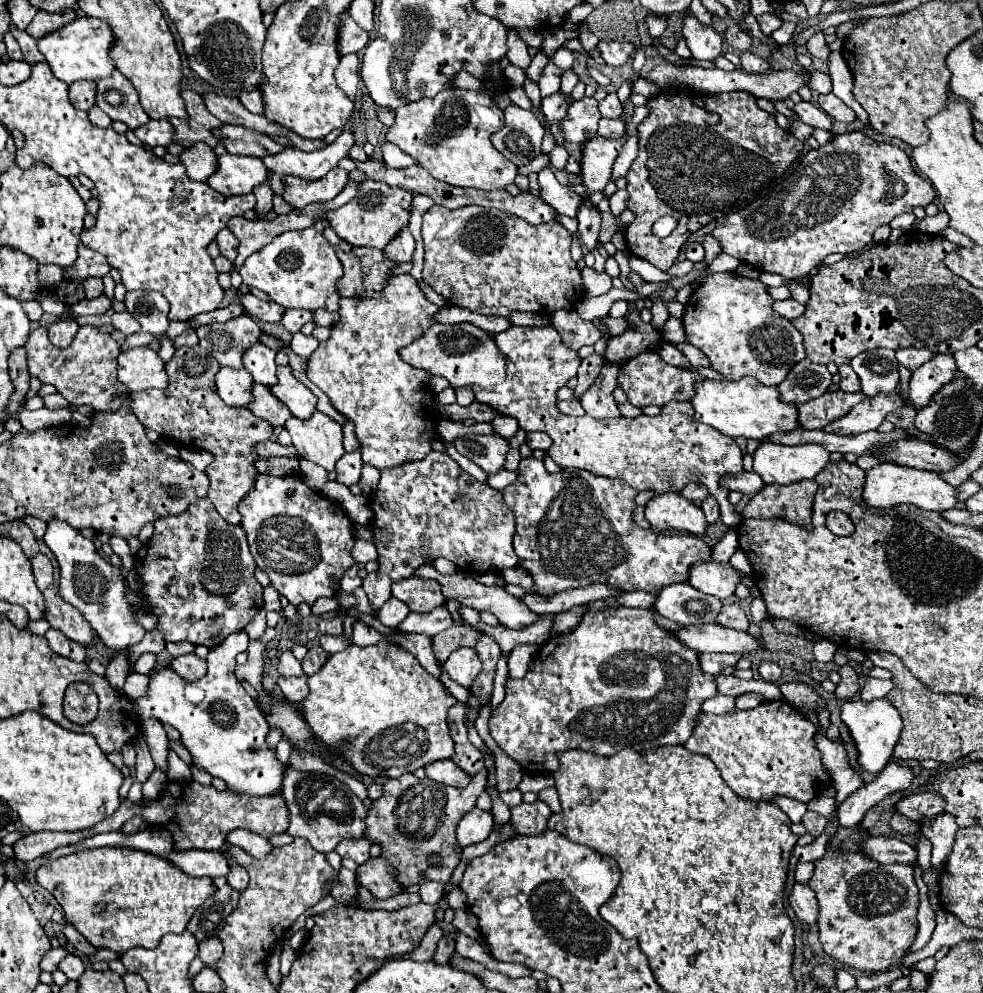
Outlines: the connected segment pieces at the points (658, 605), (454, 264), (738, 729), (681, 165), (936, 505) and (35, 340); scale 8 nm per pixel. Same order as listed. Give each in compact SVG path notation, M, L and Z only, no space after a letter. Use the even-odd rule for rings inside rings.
M689 583L667 585L657 593L653 605L663 617L681 623L681 625L697 625L697 623L713 623L715 613L721 609L721 601L703 595L693 589Z
M433 205L423 215L423 245L425 265L423 281L431 285L449 305L465 307L481 315L509 317L513 311L533 311L551 315L559 309L575 309L583 297L583 279L577 263L571 259L571 233L557 221L531 225L515 215L499 213L495 209L479 209L469 205L463 209L443 209Z
M765 701L763 705L747 711L731 711L723 715L699 713L695 729L683 747L687 747L691 753L707 755L721 771L723 781L743 799L773 801L775 797L791 797L809 803L831 785L831 777L825 773L821 763L821 753L815 747L815 733L817 727L787 701Z
M671 89L663 91L661 95L649 99L649 115L639 123L639 155L633 161L629 173L627 173L627 191L629 201L627 207L635 213L635 221L627 225L625 229L625 241L631 255L637 255L641 259L647 259L657 269L667 271L683 243L699 231L703 225L717 221L721 223L727 215L733 211L739 211L747 207L761 187L765 185L767 177L783 173L791 161L797 157L797 151L801 147L801 141L797 141L791 133L787 133L783 127L777 125L775 117L763 109L757 107L755 97L751 93L719 93L719 95L703 95L705 107L693 105L693 95L685 89ZM711 113L719 115L717 125L707 125L707 117ZM671 215L677 219L677 227L673 233L665 239L659 239L653 235L651 227L653 223L663 217Z
M879 463L865 473L863 485L863 501L873 509L895 509L899 505L915 505L925 511L947 511L957 503L957 487L945 483L937 473L921 471L921 469L907 469L901 465L887 465Z
M37 327L29 335L25 351L29 375L37 377L41 383L53 385L57 393L61 393L75 407L91 405L95 411L101 413L117 411L129 395L129 389L121 381L117 381L117 357L121 347L109 333L101 331L99 327L79 327L73 343L65 349L51 345L51 341L47 339L47 329Z

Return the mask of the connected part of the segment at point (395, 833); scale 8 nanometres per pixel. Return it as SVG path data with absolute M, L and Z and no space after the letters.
M487 769L479 771L463 789L441 785L431 779L417 779L413 773L405 773L399 779L387 779L383 785L383 797L373 801L371 809L367 811L365 835L369 841L383 847L381 855L387 857L387 861L391 861L391 865L399 871L397 881L401 881L405 887L421 883L423 879L439 883L449 881L461 853L461 847L455 845L455 825L463 813L475 807L485 783Z

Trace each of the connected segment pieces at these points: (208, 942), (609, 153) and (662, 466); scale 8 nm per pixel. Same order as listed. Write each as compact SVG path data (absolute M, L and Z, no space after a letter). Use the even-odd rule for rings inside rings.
M207 937L201 945L199 945L199 957L203 959L203 963L207 967L215 969L215 961L223 955L223 945L219 941L219 937Z
M631 99L623 101L623 123L625 123L625 135L619 139L605 139L605 137L593 137L591 141L587 141L583 145L583 157L581 157L581 181L589 191L601 191L605 189L605 185L611 179L611 171L613 171L613 163L623 147L623 143L627 141L627 125L631 123L631 119L625 119L625 115L633 115L635 113L635 105L631 103Z
M509 327L503 333L491 335L503 357L507 359L507 377L503 383L481 389L471 387L475 399L479 403L489 405L499 415L507 415L517 419L519 429L523 431L543 431L553 443L547 449L547 455L561 469L587 469L591 473L599 473L605 477L623 479L637 491L651 489L659 493L679 493L683 485L699 481L707 485L709 493L717 497L721 505L721 521L737 529L743 521L741 515L733 511L727 495L729 491L719 487L719 479L723 475L737 475L743 471L741 459L743 453L739 445L693 419L693 407L689 401L671 401L663 405L661 413L655 417L639 415L635 419L615 417L615 419L593 419L585 417L569 417L557 409L557 389L567 385L571 377L577 377L579 355L577 351L565 347L561 343L559 333L547 327Z

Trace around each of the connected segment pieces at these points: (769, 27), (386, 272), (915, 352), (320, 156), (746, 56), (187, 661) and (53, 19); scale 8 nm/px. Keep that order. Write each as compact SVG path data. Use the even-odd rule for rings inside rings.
M763 13L757 17L757 21L759 21L759 27L765 35L771 35L775 29L779 29L783 25L783 21L773 13Z
M325 227L323 235L327 237L327 241L331 243L331 247L335 249L339 261L343 263L343 277L337 281L337 291L341 297L373 297L379 299L383 287L391 281L393 277L393 269L397 267L395 261L391 261L389 257L385 257L385 253L381 249L371 249L371 247L353 247L347 245L343 241L339 241L339 237L335 237L335 231L331 227Z
M909 347L909 349L899 349L897 351L897 361L907 367L909 371L915 371L919 369L919 365L923 365L923 361L931 359L931 351L927 349L915 349L915 347Z
M343 131L331 145L305 153L299 149L289 149L285 147L281 153L277 155L269 155L263 157L263 163L267 169L273 171L273 175L267 179L269 185L273 187L275 195L283 193L283 183L281 177L285 175L295 175L295 177L303 177L307 181L313 179L321 179L323 175L327 175L343 157L349 155L351 147L355 145L355 135L351 131Z
M743 53L741 61L743 61L743 69L747 73L769 73L771 71L771 67L769 67L769 63L765 59L757 55L751 55L751 53Z
M189 653L189 655L183 655L183 657L175 657L169 667L179 675L183 677L185 681L197 681L205 675L207 671L207 663L201 661L195 653Z
M65 9L65 11L59 11L59 13L47 13L47 11L39 11L33 21L29 23L27 27L27 33L35 39L55 31L55 29L61 29L63 25L71 23L73 19L77 17L77 11L75 9Z

